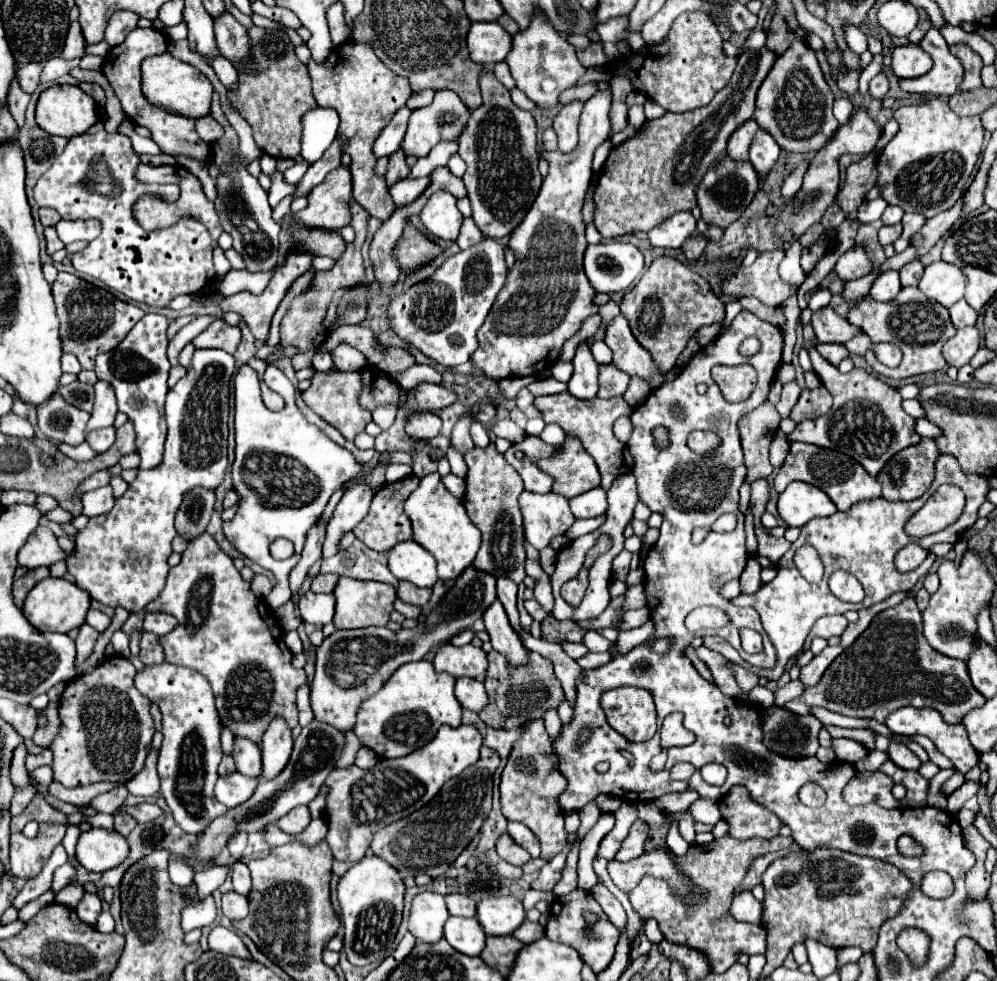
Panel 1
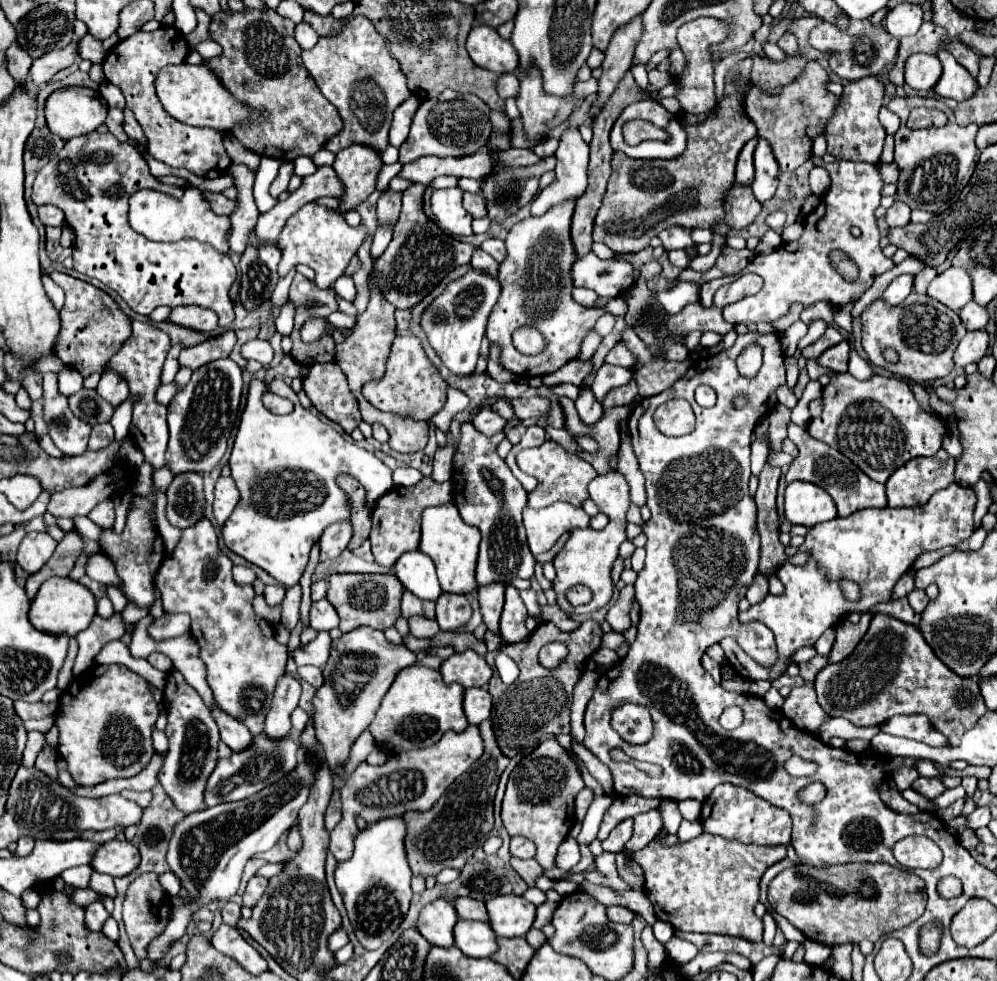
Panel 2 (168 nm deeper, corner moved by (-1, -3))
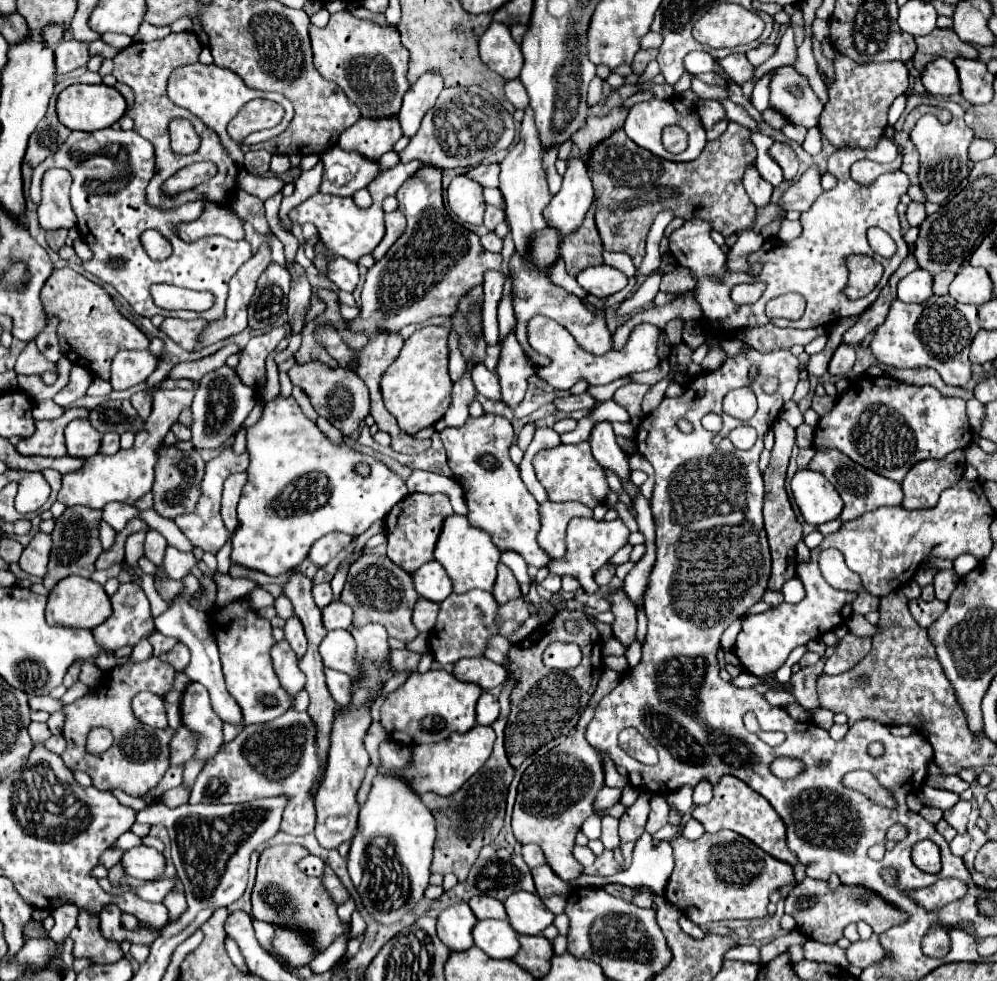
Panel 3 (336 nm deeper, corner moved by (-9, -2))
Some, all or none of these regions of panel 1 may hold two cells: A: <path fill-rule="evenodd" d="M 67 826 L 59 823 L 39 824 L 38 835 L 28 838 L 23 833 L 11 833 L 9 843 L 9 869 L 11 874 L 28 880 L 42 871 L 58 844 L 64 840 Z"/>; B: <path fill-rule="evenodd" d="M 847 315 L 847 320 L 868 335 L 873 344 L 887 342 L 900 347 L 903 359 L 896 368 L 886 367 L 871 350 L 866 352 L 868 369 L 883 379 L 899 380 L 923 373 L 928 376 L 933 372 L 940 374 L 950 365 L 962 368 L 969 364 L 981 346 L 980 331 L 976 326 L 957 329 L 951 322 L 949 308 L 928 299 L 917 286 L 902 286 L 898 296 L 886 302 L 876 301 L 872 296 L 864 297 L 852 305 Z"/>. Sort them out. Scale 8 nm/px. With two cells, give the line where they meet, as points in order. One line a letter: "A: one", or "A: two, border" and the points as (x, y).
A: one
B: two, border (957, 329), (942, 345), (942, 355), (947, 365)

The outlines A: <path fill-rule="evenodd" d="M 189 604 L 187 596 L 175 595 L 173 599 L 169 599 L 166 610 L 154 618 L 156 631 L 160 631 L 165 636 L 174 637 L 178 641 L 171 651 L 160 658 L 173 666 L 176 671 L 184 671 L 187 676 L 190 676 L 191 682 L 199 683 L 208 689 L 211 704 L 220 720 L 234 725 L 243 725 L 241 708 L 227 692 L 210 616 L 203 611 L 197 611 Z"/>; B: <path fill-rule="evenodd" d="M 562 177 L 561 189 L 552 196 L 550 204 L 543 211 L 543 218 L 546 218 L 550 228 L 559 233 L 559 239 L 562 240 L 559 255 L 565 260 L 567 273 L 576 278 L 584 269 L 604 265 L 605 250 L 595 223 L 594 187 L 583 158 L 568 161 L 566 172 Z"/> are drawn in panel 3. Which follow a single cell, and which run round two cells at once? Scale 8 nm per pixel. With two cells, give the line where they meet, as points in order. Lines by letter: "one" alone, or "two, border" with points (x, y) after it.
A: two, border (178, 643), (183, 644), (189, 651), (189, 661), (184, 670)
B: two, border (594, 203), (586, 211), (578, 228), (562, 240)

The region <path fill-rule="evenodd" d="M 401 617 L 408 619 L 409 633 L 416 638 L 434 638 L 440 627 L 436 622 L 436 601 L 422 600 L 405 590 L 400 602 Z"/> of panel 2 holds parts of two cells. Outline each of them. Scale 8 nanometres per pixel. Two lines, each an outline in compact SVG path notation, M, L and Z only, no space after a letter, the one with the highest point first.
M405 590L400 602L401 617L410 619L411 616L424 616L430 619L436 619L436 601L422 600L415 594Z
M416 615L408 619L409 633L416 638L434 638L439 632L440 627L436 619L426 618L424 616Z

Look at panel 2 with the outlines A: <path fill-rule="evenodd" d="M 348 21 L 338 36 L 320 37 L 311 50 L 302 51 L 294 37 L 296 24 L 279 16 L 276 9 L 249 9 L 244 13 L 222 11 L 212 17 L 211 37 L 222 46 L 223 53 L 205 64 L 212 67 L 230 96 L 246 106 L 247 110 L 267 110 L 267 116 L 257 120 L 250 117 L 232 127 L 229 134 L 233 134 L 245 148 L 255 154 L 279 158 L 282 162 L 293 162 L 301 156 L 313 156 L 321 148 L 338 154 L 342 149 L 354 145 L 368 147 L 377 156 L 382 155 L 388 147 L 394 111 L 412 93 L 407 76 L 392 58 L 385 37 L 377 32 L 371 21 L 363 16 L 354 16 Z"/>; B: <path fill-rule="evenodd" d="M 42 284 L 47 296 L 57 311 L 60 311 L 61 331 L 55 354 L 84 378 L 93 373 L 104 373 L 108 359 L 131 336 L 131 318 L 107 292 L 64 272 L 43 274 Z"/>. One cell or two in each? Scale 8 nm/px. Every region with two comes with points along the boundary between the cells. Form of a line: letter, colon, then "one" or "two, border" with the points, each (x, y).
A: two, border (302, 51), (302, 64), (319, 92), (334, 107), (342, 124), (324, 147)
B: two, border (50, 274), (49, 276), (62, 290), (64, 295), (60, 310)

